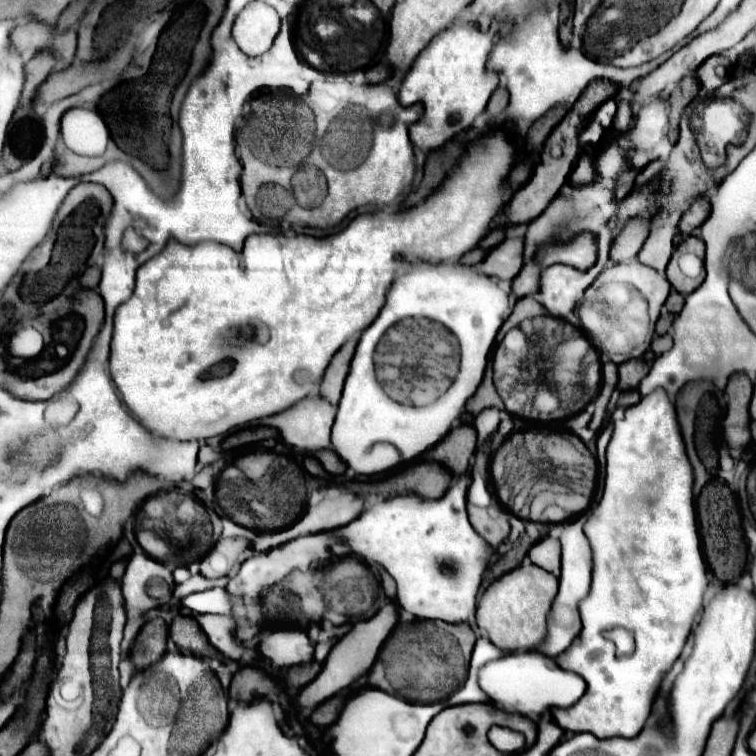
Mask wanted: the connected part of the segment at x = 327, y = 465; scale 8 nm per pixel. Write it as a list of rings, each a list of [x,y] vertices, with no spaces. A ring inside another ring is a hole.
[[[324,449],[324,451],[318,451],[316,453],[316,459],[324,465],[324,469],[332,475],[342,475],[346,471],[346,463],[342,463],[342,459],[338,457],[336,451],[332,449]]]

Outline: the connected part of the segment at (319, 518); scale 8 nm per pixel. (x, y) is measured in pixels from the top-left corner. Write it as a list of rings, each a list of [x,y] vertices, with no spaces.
[[[334,485],[328,489],[326,497],[318,505],[310,507],[306,515],[300,521],[296,521],[292,527],[272,533],[268,537],[256,535],[254,549],[262,549],[268,545],[282,545],[300,535],[340,529],[342,525],[348,525],[350,521],[354,521],[362,513],[362,509],[364,509],[364,497]]]

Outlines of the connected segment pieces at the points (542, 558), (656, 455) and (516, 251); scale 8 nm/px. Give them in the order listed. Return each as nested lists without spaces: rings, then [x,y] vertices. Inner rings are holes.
[[[546,537],[544,549],[542,549],[542,541],[536,543],[530,551],[528,551],[530,559],[534,565],[540,565],[548,571],[552,571],[554,575],[560,575],[560,563],[558,563],[558,541],[550,541],[550,537]]]
[[[654,389],[650,395],[642,397],[640,403],[626,407],[624,409],[624,417],[614,421],[614,433],[612,433],[612,441],[608,443],[608,453],[606,453],[606,487],[604,487],[604,495],[600,499],[600,503],[596,505],[596,509],[592,509],[592,515],[588,517],[586,525],[584,525],[584,533],[590,541],[590,549],[592,549],[592,587],[588,597],[584,597],[580,601],[580,619],[582,628],[578,638],[573,642],[573,647],[569,646],[562,653],[562,657],[558,655],[554,661],[569,671],[578,673],[580,677],[584,677],[584,681],[588,683],[586,693],[580,697],[578,703],[574,703],[572,707],[566,709],[550,709],[554,721],[566,729],[566,731],[574,731],[574,733],[592,733],[598,739],[606,739],[606,737],[634,737],[642,731],[642,727],[646,725],[646,719],[650,717],[652,711],[652,703],[656,699],[656,693],[660,689],[660,681],[664,679],[664,675],[672,669],[674,661],[680,657],[682,647],[690,635],[690,627],[692,621],[696,617],[696,613],[702,609],[702,599],[708,587],[708,569],[702,557],[702,549],[700,549],[700,535],[698,535],[698,525],[696,525],[696,511],[694,511],[694,495],[692,495],[692,487],[694,487],[694,473],[692,473],[692,465],[686,457],[686,447],[682,441],[682,433],[680,433],[680,425],[676,419],[676,409],[672,405],[672,401],[668,399],[664,389]],[[610,629],[630,629],[636,637],[636,651],[630,657],[620,657],[616,659],[616,645],[614,641],[610,641],[606,637],[606,633]]]
[[[514,237],[502,241],[494,247],[482,261],[482,271],[498,279],[514,279],[522,267],[524,237]]]

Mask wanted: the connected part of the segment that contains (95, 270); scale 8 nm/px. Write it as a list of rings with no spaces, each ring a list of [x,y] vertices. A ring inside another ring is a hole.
[[[92,265],[84,271],[82,279],[80,279],[80,285],[86,287],[86,289],[96,289],[100,283],[100,267],[98,265]]]

